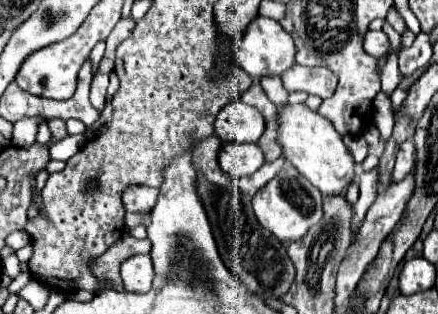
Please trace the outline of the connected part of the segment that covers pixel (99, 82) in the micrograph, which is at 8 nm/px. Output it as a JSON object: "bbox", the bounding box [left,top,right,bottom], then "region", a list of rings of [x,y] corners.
{"bbox":[91,74,109,110],"region":[[[97,74],[91,82],[91,104],[95,110],[103,110],[105,108],[105,92],[109,86],[109,76],[107,74]]]}

